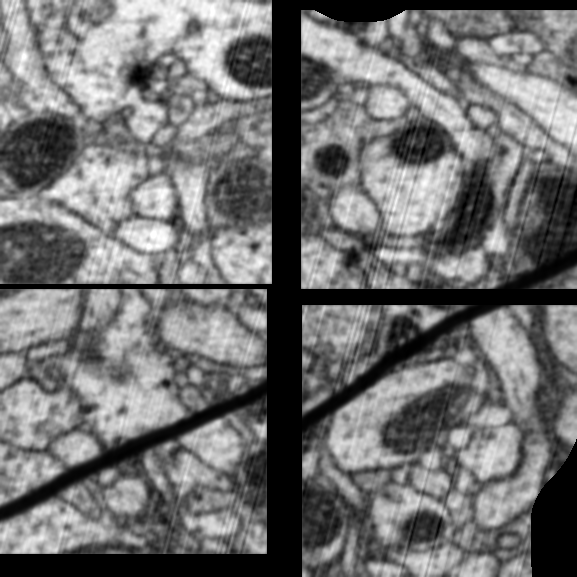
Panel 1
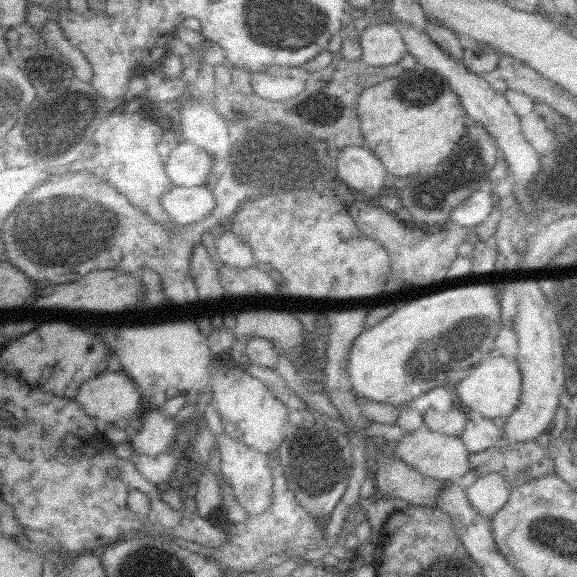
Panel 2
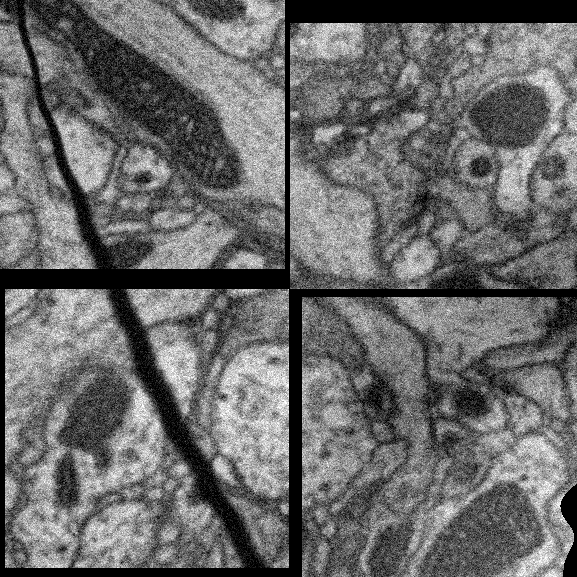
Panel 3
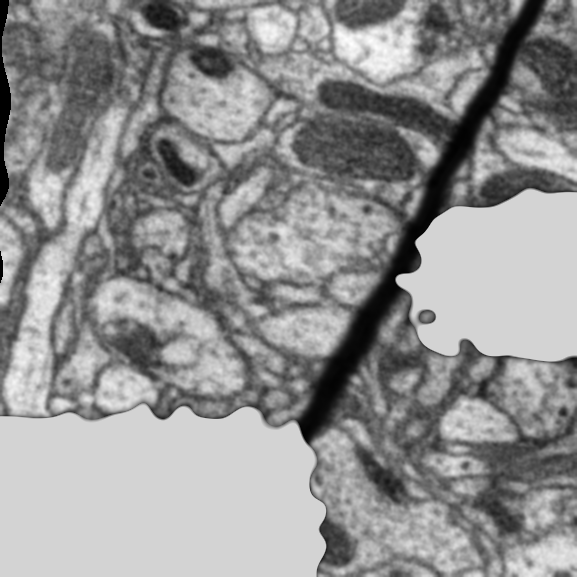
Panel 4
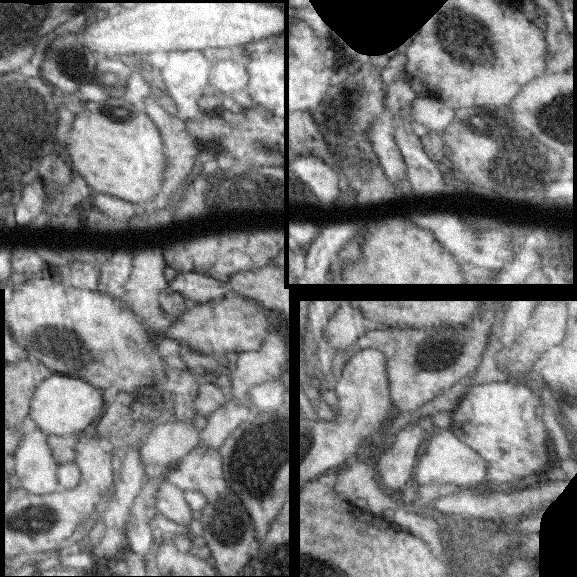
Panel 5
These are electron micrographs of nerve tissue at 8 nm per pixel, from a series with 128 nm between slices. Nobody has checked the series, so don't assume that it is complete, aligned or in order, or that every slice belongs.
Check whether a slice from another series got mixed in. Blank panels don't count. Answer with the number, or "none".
3

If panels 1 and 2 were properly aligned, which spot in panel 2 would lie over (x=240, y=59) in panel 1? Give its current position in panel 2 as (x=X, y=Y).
(x=264, y=24)

